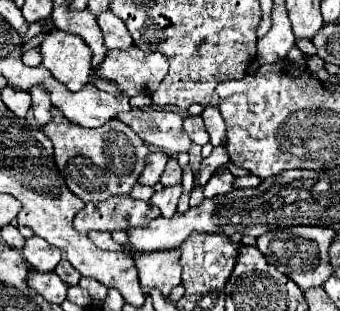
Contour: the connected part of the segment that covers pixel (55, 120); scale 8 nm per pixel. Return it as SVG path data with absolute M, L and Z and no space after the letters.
M52 106L52 120L42 126L42 132L54 144L54 160L62 172L70 192L78 194L84 202L108 200L110 196L130 194L136 178L142 174L148 146L126 128L120 120L112 120L102 128L82 128L70 122L56 106Z

